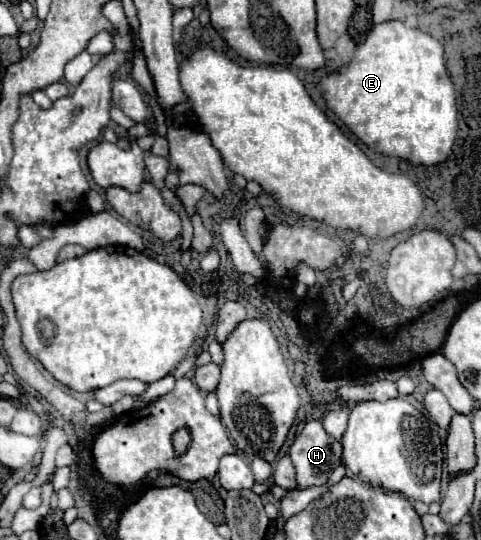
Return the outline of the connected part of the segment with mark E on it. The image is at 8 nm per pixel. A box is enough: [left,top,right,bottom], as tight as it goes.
[318,20,458,166]

